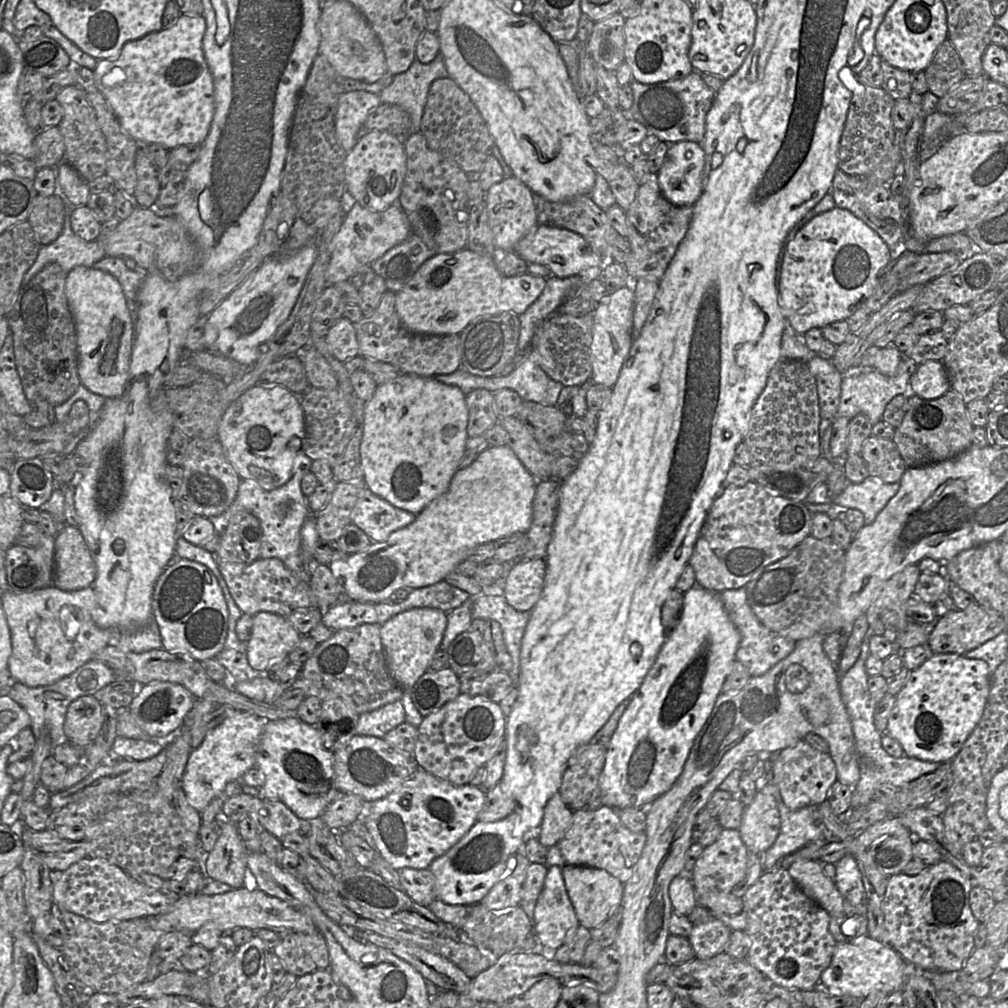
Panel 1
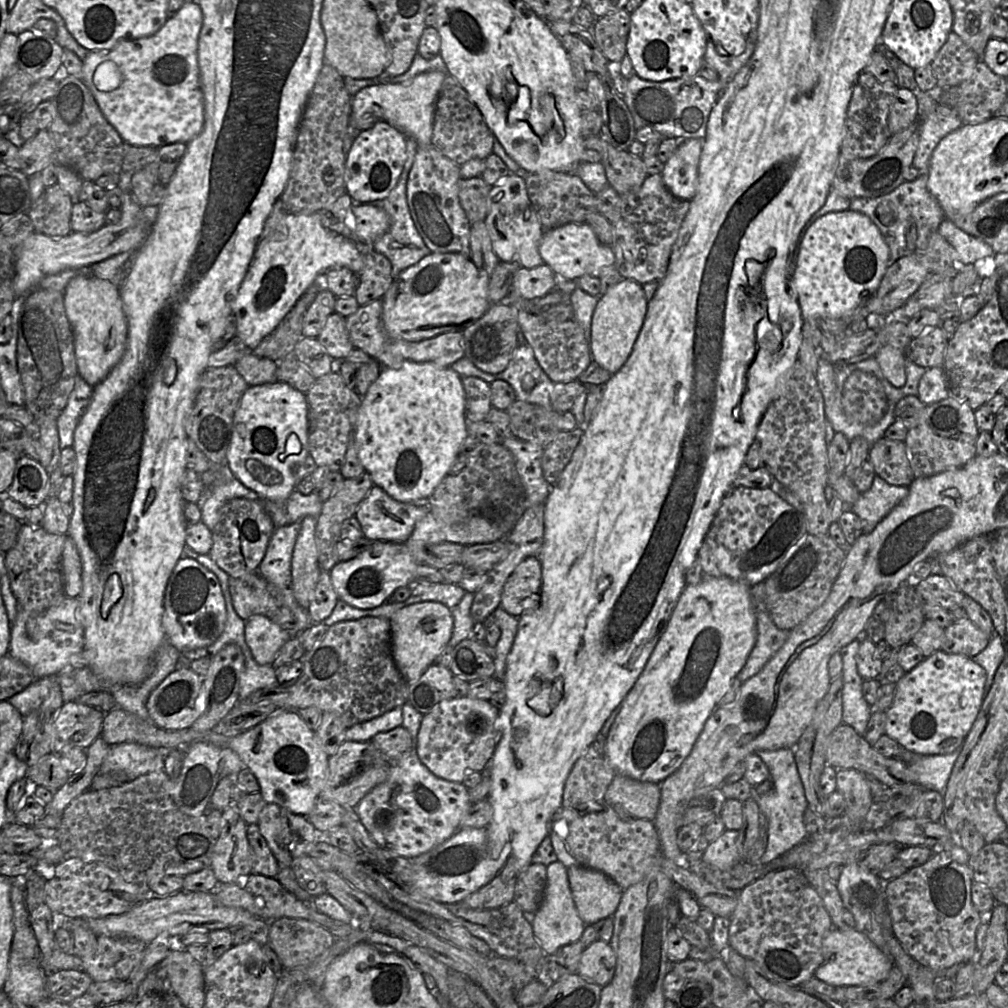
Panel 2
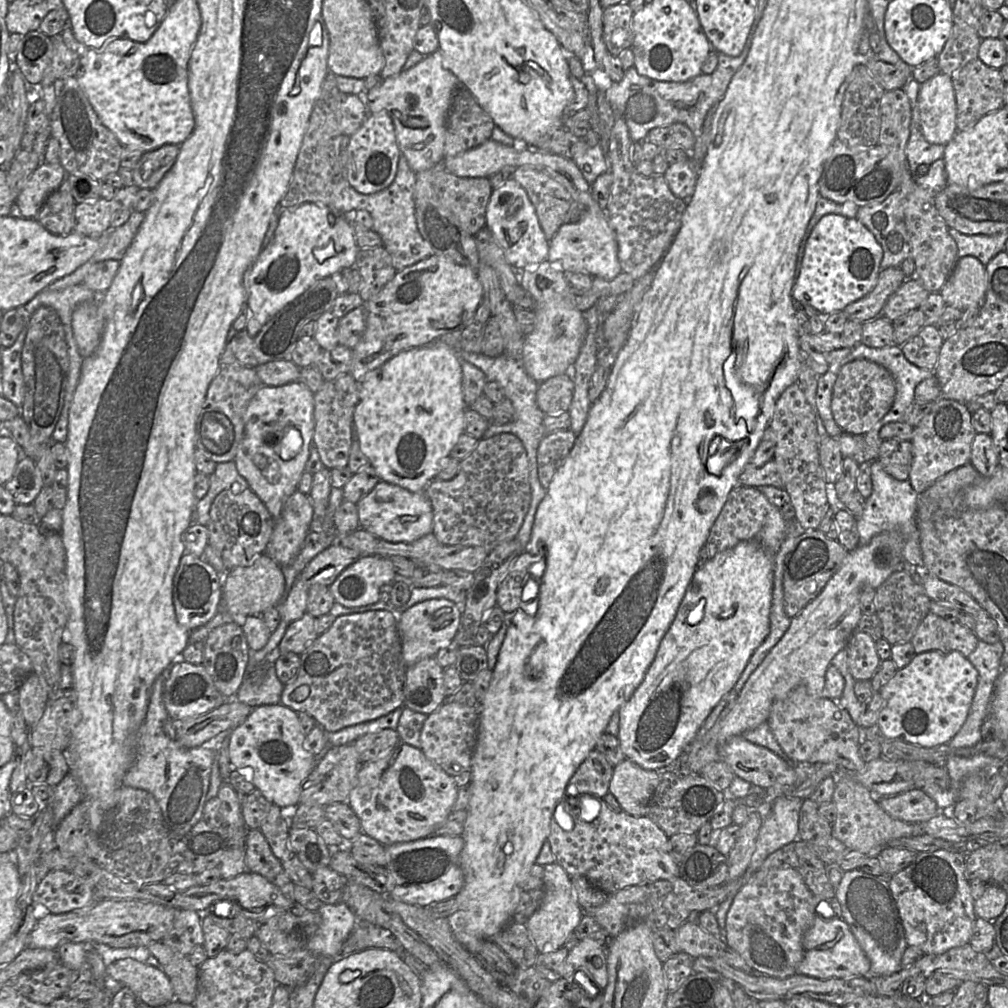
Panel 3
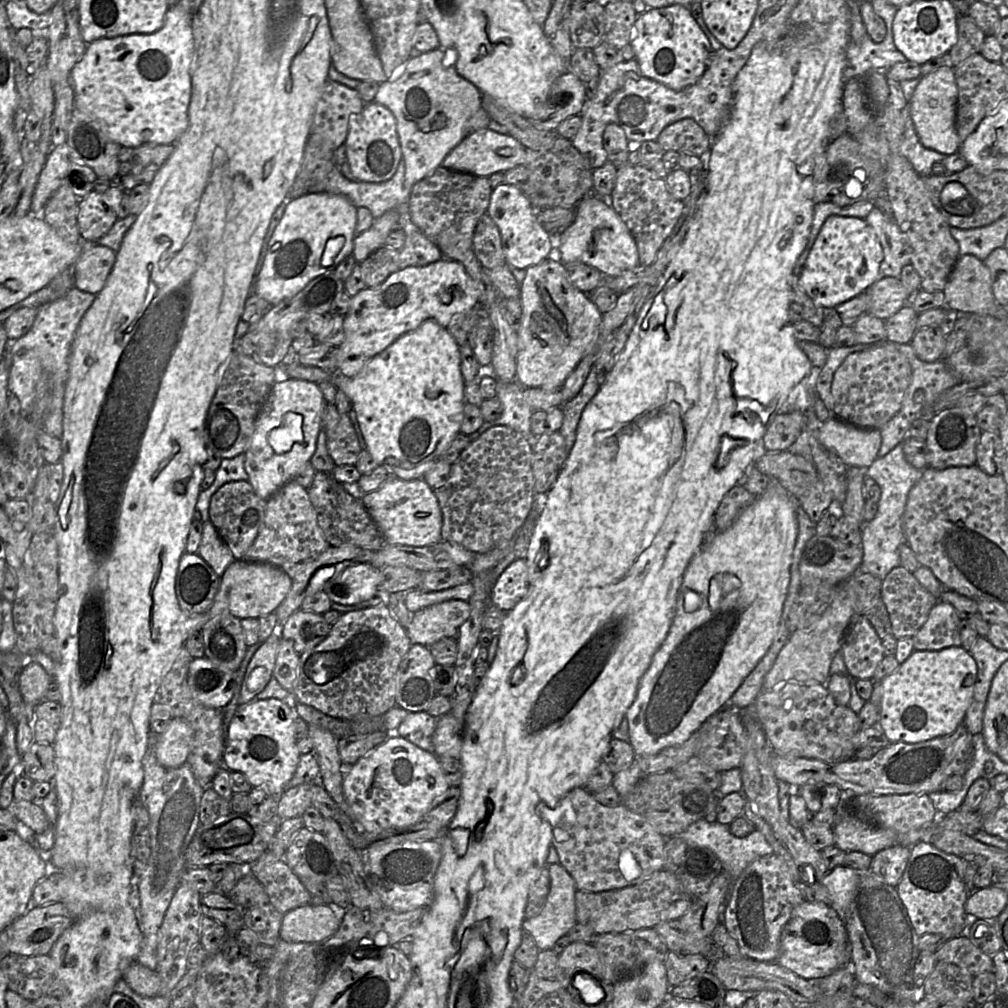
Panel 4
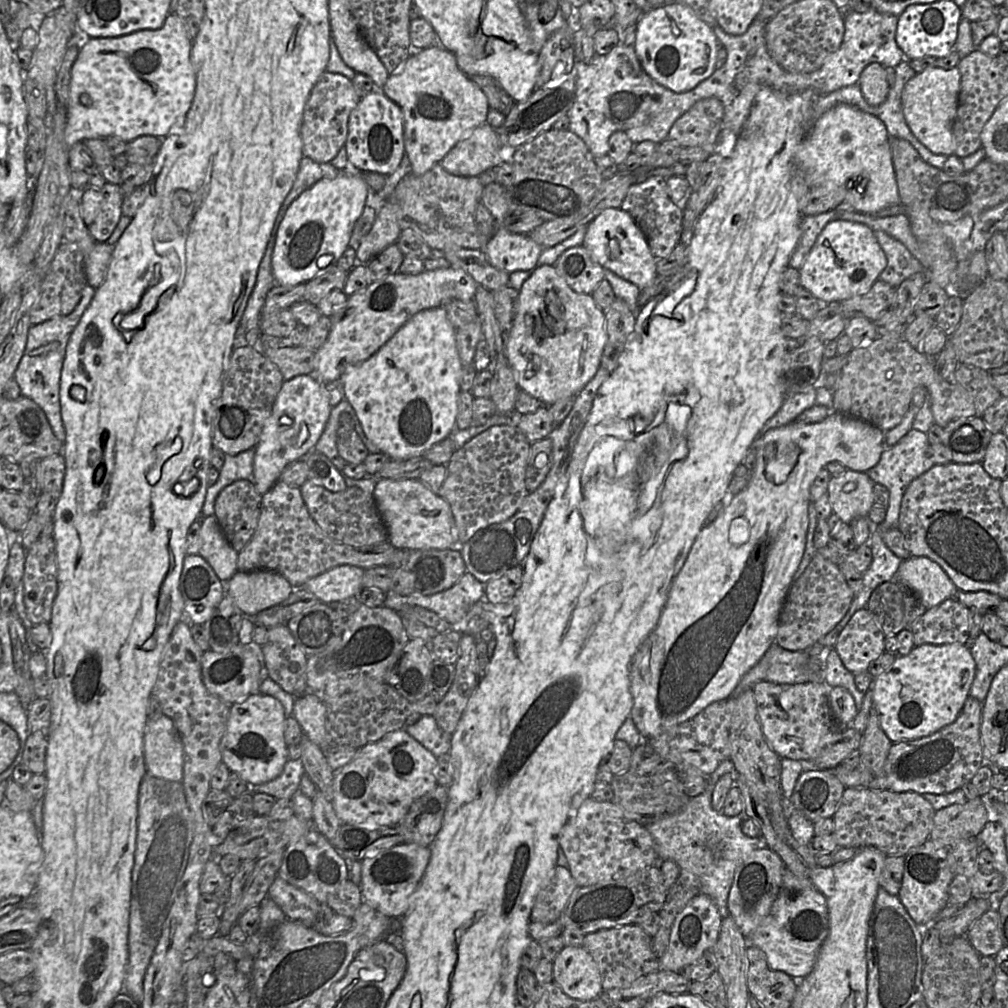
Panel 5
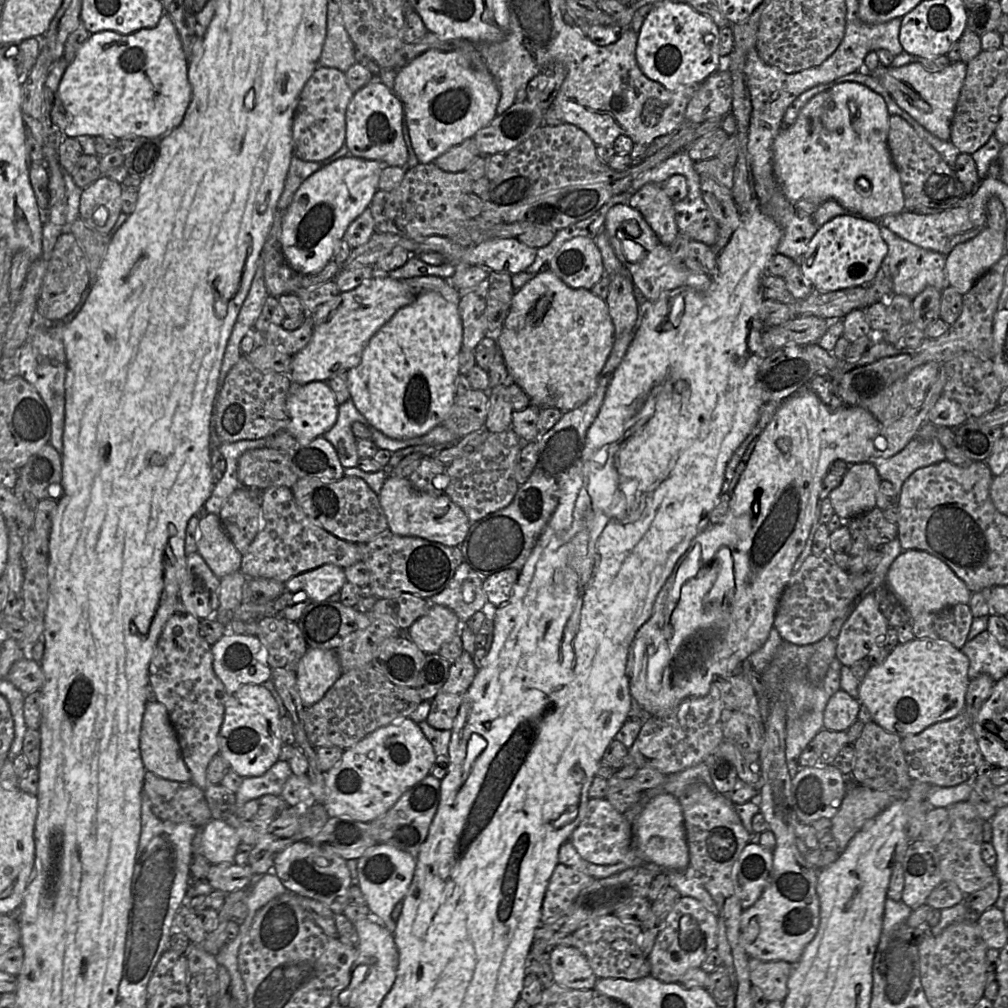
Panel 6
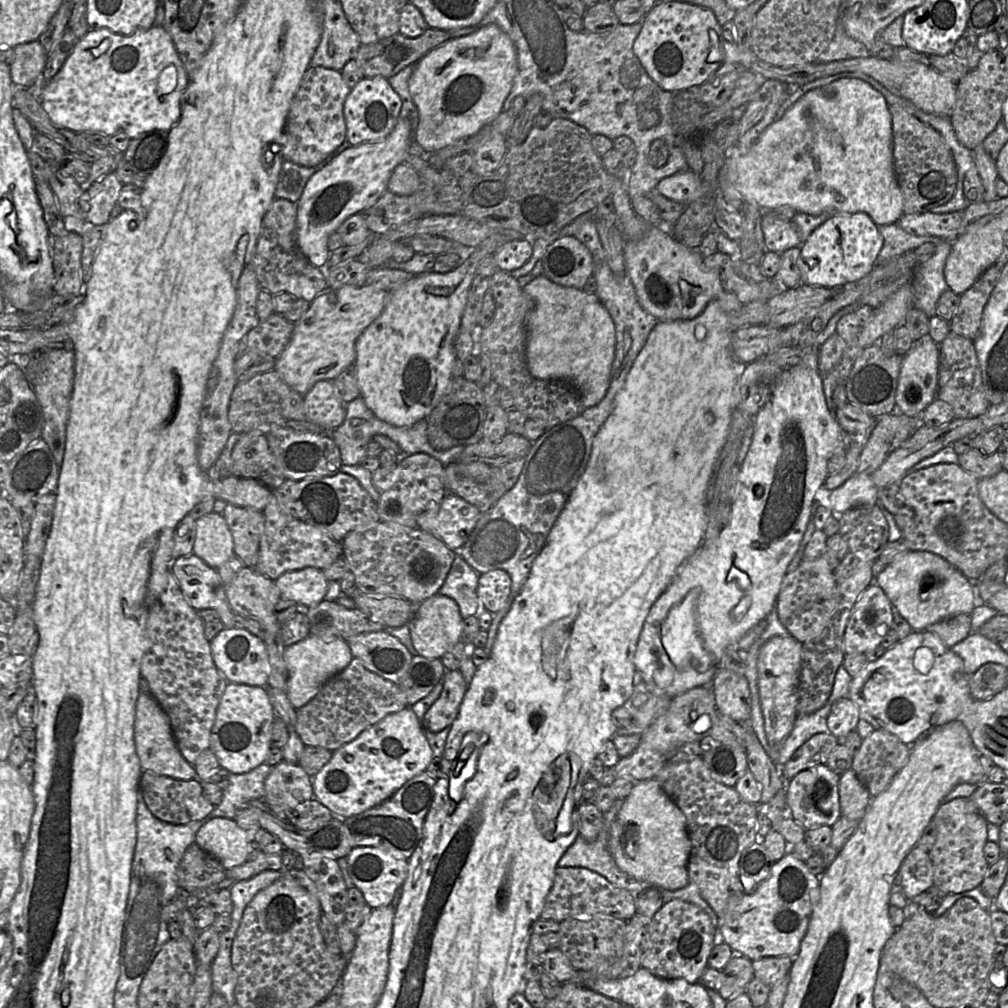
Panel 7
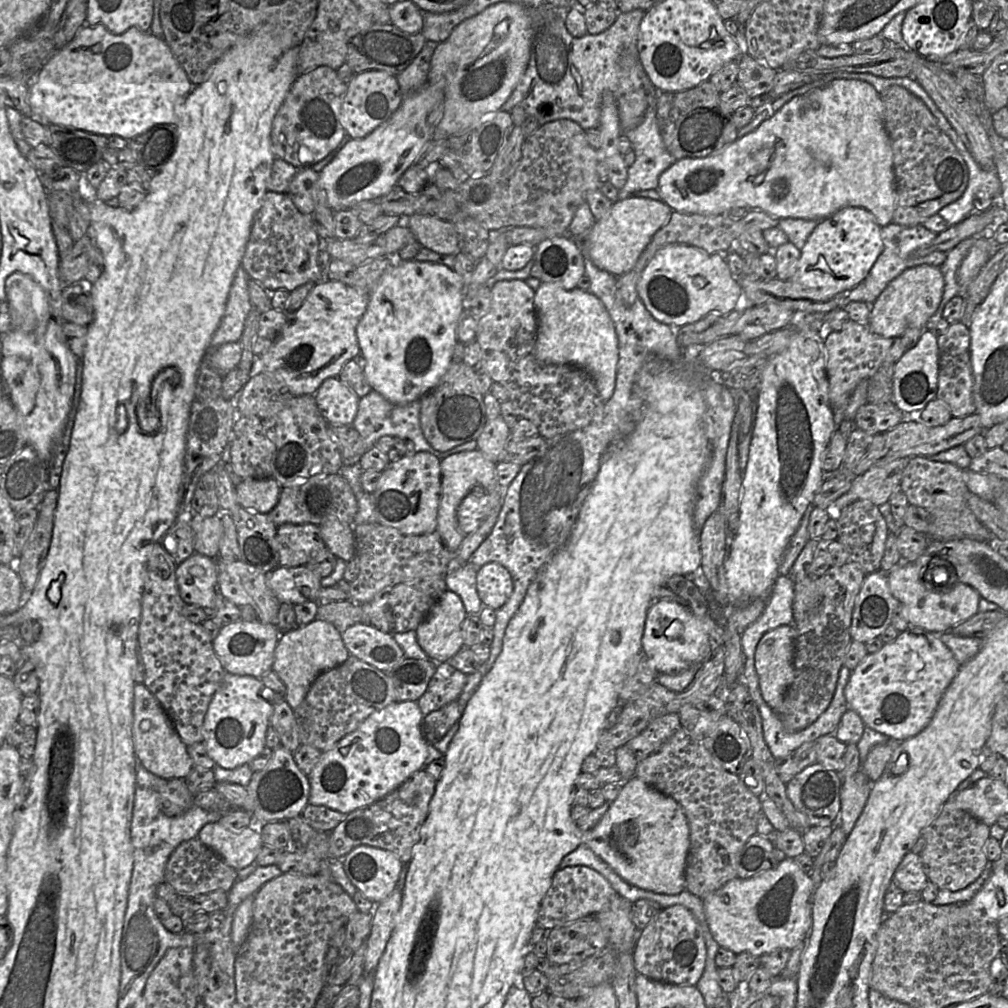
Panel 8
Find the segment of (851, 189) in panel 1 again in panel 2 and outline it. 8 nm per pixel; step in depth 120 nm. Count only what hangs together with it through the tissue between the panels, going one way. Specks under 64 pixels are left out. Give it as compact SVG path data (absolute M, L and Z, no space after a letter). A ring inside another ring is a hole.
M928 171L920 172L920 175L916 180L904 181L892 192L877 198L854 198L850 200L831 189L824 204L811 216L801 229L798 235L798 245L809 226L818 218L829 212L852 210L867 216L878 228L889 248L888 266L893 265L896 260L910 253L906 245L906 234L907 229L910 226L911 217L913 217L917 231L916 251L924 252L928 246L930 235L937 231L940 223L945 219L945 213L939 202L927 188L927 181Z

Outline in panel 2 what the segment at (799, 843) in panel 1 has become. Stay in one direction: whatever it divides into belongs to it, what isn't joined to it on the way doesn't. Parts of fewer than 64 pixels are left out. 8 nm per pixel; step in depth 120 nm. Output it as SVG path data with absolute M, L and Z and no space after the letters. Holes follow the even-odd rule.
M781 748L773 751L758 750L755 752L767 765L770 775L773 781L773 787L764 794L754 794L754 787L752 789L752 796L754 796L759 806L760 812L764 814L768 820L768 834L767 834L767 845L766 849L760 858L761 864L768 864L779 856L796 846L798 843L803 841L808 833L806 831L803 814L805 809L808 807L808 802L804 793L803 784L797 769L794 749L792 748Z

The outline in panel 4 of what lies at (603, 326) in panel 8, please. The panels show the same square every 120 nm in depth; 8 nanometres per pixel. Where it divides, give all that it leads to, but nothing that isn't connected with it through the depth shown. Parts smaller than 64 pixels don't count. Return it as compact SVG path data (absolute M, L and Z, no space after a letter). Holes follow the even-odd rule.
M554 256L526 269L520 299L523 313L517 340L516 380L524 388L561 388L595 343L602 313L590 295L572 284L565 265Z

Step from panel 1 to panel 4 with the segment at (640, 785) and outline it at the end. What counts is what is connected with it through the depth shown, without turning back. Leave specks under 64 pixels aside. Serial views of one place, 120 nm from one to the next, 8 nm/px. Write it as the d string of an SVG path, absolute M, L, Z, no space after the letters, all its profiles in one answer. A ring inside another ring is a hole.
M771 480L771 484L766 491L763 494L756 496L755 501L740 513L729 529L718 532L713 537L712 541L703 546L703 548L693 557L685 571L679 588L674 617L668 634L653 655L650 666L639 683L633 703L625 714L629 727L629 743L632 745L636 756L652 756L667 747L680 745L688 740L688 738L697 731L710 716L730 703L730 699L734 692L766 654L773 642L779 623L782 619L783 606L790 582L791 563L797 535L798 522L796 515L796 499L780 483Z

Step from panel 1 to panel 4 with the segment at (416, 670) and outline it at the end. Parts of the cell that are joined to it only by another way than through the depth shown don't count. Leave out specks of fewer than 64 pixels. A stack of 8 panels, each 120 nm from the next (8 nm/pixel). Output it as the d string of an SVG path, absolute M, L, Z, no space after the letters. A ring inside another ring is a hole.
M448 600L416 611L410 624L405 627L412 644L430 647L442 638L456 638L460 626L470 615L470 604L463 600Z

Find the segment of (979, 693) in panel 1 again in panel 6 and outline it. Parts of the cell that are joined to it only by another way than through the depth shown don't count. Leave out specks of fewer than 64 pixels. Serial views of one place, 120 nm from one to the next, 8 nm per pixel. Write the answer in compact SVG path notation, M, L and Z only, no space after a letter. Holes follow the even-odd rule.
M913 638L907 643L899 643L882 664L871 666L859 684L858 700L868 709L872 721L887 732L904 739L921 733L931 725L955 718L964 709L969 685L968 669L968 657L951 643L930 638Z

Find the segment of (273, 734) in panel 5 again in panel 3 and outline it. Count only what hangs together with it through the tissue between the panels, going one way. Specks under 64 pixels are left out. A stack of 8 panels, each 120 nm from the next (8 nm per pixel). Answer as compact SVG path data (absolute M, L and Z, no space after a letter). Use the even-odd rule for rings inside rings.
M280 703L275 705L263 705L255 707L253 708L250 715L246 718L246 720L242 724L240 724L237 728L235 728L234 730L226 730L219 733L217 736L204 742L202 744L202 747L213 750L216 753L216 760L217 760L217 751L219 750L219 746L223 742L223 740L229 737L229 735L231 735L229 744L229 758L233 766L237 769L244 769L245 772L247 772L252 777L252 782L255 785L256 789L260 790L263 796L273 805L276 805L280 808L293 808L297 806L300 800L301 786L316 766L314 755L304 748L304 741L306 739L306 735L302 730L298 713Z

